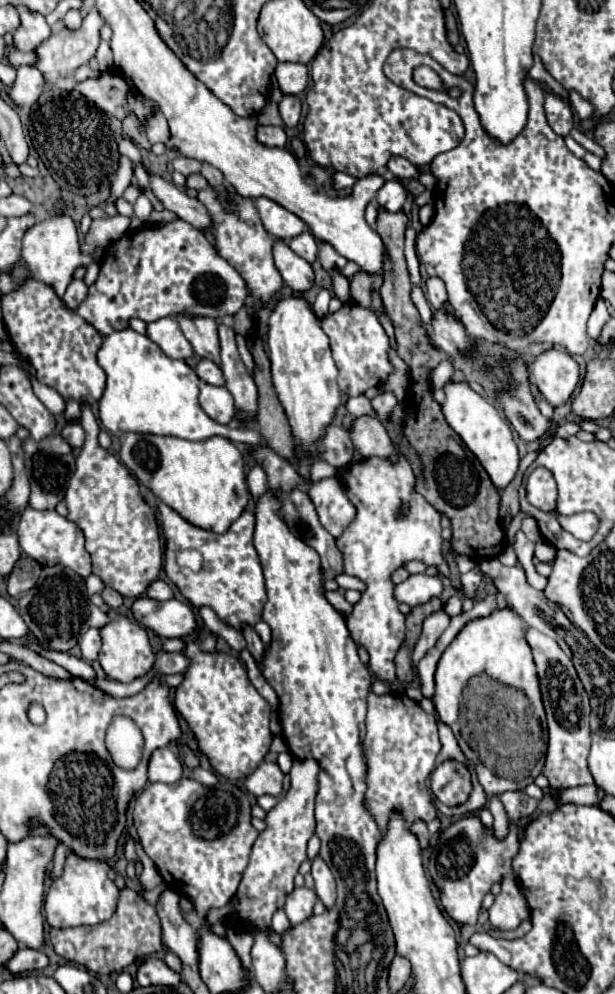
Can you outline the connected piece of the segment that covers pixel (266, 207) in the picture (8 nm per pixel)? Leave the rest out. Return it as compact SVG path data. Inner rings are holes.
M260 197L256 199L256 207L260 213L260 219L264 223L264 229L274 237L274 239L282 239L282 241L290 241L296 235L300 235L306 229L306 223L296 217L294 213L286 211L284 207L280 207L278 203Z

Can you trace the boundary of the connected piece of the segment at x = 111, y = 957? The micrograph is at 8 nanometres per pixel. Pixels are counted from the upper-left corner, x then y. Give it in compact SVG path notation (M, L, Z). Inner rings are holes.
M124 887L118 895L116 913L106 923L94 927L50 929L50 941L60 957L82 965L92 973L110 975L114 971L122 971L136 959L158 953L162 949L162 927L156 909L148 905L142 895L138 895L130 887Z

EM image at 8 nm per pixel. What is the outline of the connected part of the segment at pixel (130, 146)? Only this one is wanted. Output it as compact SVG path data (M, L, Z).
M124 137L124 139L118 139L118 149L120 149L120 153L126 155L134 165L144 165L140 149L138 149L134 143L130 143L130 139L126 139L126 137Z

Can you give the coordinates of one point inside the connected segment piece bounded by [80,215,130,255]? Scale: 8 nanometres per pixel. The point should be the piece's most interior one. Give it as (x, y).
(102, 231)

